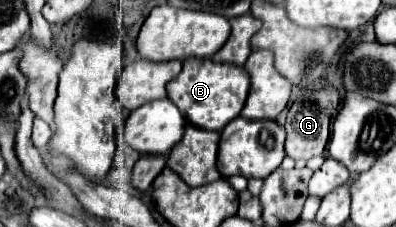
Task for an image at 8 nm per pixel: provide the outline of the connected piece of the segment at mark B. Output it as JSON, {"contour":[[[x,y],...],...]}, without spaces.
{"contour":[[[191,57],[183,61],[183,71],[167,83],[167,97],[179,107],[179,111],[199,129],[223,131],[223,127],[239,117],[249,93],[249,77],[243,67],[231,63],[215,63],[211,59]]]}

